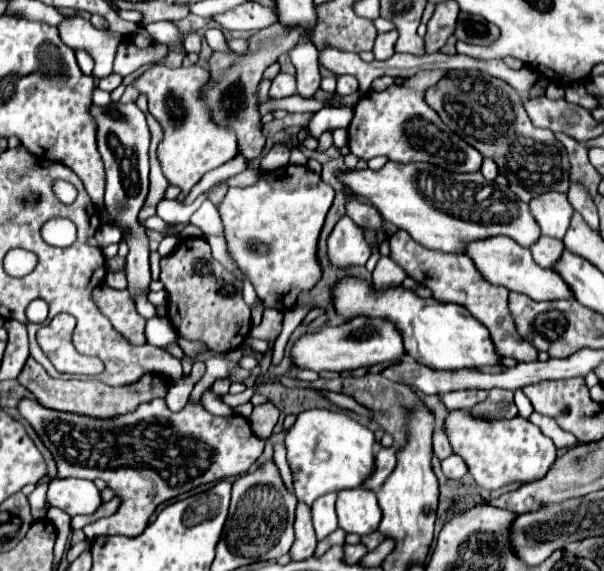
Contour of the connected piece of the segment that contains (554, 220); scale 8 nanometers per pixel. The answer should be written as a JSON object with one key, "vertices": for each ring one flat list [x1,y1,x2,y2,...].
{"vertices":[[549,191,539,197,533,197,529,205,531,205,531,213,535,215,543,235,555,237,555,239,565,237,569,223,571,223,571,215,575,211,571,203,567,201,565,193]]}

